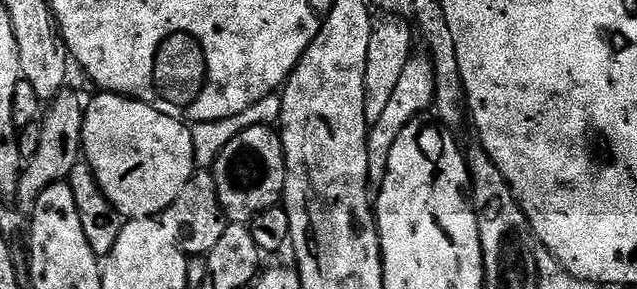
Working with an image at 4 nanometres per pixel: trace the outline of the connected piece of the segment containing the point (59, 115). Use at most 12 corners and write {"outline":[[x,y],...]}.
{"outline":[[60,90],[18,182],[29,216],[41,192],[80,163],[85,104]]}

